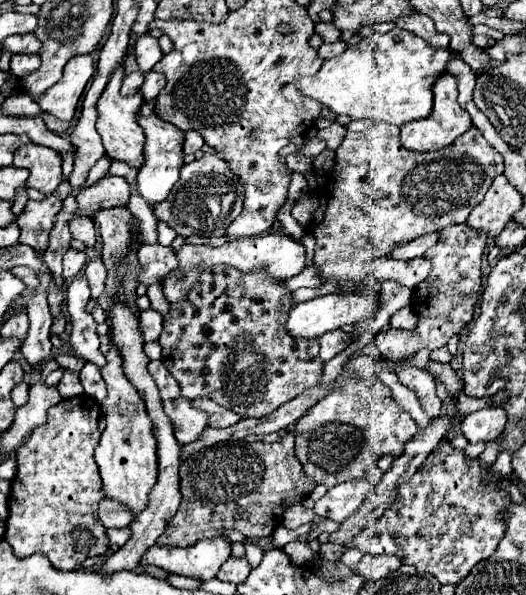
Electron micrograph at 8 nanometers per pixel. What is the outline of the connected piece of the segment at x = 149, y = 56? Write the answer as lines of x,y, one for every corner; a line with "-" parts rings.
144,34
136,40
134,50
136,50
136,62
142,72
150,72
154,68
154,64
160,62
160,58
162,58
162,50
158,46
158,40
148,34

